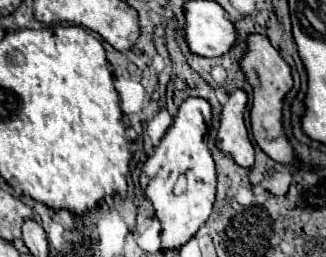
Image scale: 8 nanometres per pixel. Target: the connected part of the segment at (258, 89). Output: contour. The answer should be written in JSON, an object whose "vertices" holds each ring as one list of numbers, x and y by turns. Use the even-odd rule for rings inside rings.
{"vertices":[[251,33,247,37,247,49,243,57,239,59,239,67,247,77,247,83,253,87,253,105,249,111,249,121,251,121,251,133,257,145,277,163,293,163,293,149,283,133,281,125,281,99,293,85,291,69,283,61,283,57,277,53,277,49,269,43,267,35,261,33]]}

